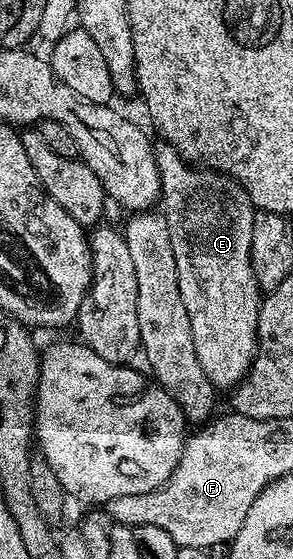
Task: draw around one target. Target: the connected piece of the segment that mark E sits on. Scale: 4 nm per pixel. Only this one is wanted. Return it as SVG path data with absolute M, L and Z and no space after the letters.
M166 144L156 145L154 152L157 172L161 176L161 213L169 228L173 260L177 260L177 284L181 288L185 312L189 312L193 348L197 348L197 361L212 386L227 392L246 378L259 348L261 291L251 267L253 220L257 211L245 188L228 174L192 164Z

